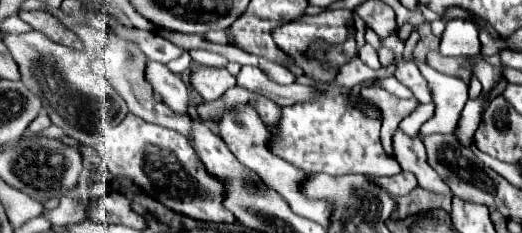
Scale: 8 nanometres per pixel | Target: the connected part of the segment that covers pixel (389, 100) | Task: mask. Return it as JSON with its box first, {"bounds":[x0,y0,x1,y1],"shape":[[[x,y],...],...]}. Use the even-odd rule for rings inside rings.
{"bounds":[361,82,419,154],"shape":[[[377,82],[365,84],[361,86],[361,94],[365,98],[371,98],[377,102],[377,106],[383,112],[383,126],[381,126],[381,144],[383,148],[389,150],[389,154],[393,152],[393,134],[399,126],[399,122],[419,104],[417,100],[401,100],[395,94],[389,94],[387,90],[383,90],[381,86],[377,86]]]}

